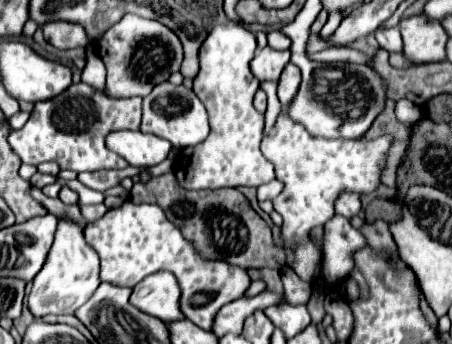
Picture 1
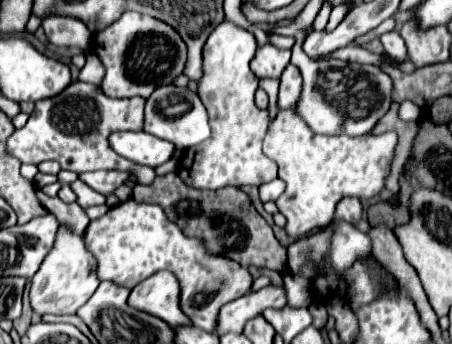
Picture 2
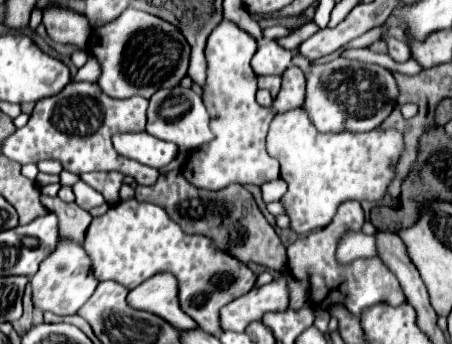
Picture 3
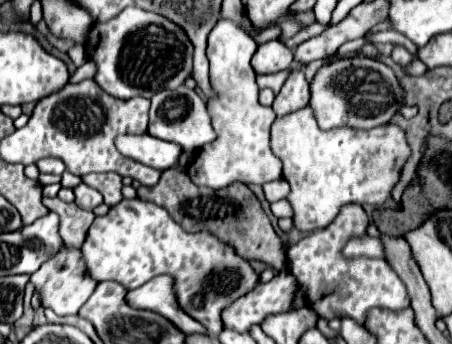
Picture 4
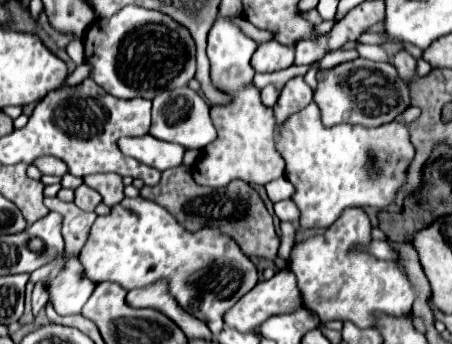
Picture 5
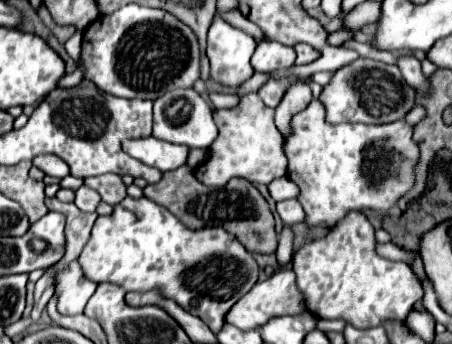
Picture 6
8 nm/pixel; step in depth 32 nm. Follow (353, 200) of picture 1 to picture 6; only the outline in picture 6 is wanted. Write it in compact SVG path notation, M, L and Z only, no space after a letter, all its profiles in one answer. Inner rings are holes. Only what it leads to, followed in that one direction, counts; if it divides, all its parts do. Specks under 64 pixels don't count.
M348 212L326 236L304 244L292 256L292 270L298 278L298 288L304 294L306 308L322 320L346 320L356 328L374 328L384 320L404 320L412 312L414 302L422 296L422 286L404 262L384 260L374 252L374 228L362 212Z

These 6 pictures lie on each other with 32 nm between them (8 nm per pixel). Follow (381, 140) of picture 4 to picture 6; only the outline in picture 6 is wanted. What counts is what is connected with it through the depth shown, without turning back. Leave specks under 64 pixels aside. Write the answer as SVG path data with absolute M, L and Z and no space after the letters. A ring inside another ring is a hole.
M312 100L306 110L292 118L290 134L284 136L284 154L288 158L288 178L300 188L298 202L304 208L306 226L334 226L350 210L374 208L380 212L390 210L398 198L414 186L414 166L418 162L418 146L412 140L412 126L406 120L390 124L324 124L324 108Z

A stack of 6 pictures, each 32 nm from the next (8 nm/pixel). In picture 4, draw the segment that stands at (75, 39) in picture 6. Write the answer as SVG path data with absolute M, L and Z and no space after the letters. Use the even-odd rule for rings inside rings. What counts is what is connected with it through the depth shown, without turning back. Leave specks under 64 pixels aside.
M74 44L74 46L70 48L68 56L72 58L72 62L74 62L76 66L82 66L82 64L88 60L88 56L86 56L86 50L84 50L84 46L82 46L82 44Z

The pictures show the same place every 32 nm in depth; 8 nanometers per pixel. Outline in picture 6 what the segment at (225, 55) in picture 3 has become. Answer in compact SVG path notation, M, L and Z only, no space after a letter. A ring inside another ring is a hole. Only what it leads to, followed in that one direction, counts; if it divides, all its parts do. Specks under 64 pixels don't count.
M216 18L208 30L206 48L210 60L210 78L222 86L240 86L254 74L254 68L250 66L254 50L254 38L230 26L226 20ZM240 98L236 108L214 110L214 122L218 126L218 138L208 148L210 158L196 168L198 182L220 188L230 178L244 178L252 184L268 184L286 174L284 150L280 148L282 134L274 124L274 110L268 108L260 98Z

